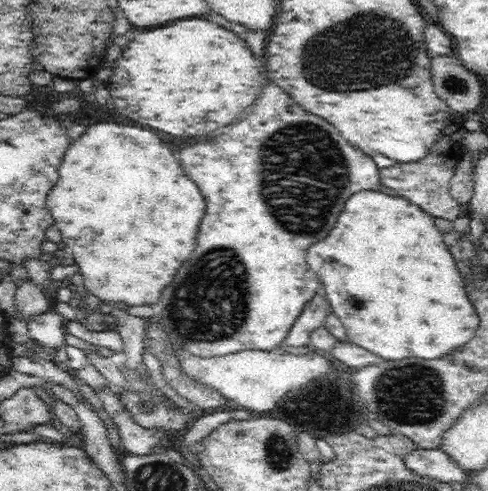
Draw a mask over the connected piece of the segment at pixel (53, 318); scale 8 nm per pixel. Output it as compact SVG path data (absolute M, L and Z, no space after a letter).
M54 308L31 316L26 325L31 331L30 337L41 345L55 349L65 342L67 322Z

